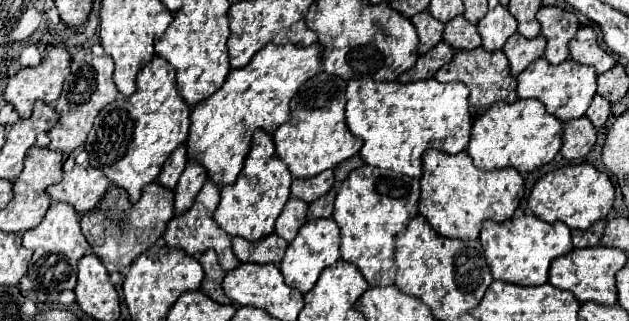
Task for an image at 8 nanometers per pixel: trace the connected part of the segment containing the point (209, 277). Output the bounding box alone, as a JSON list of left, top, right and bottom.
[198,250,232,304]

